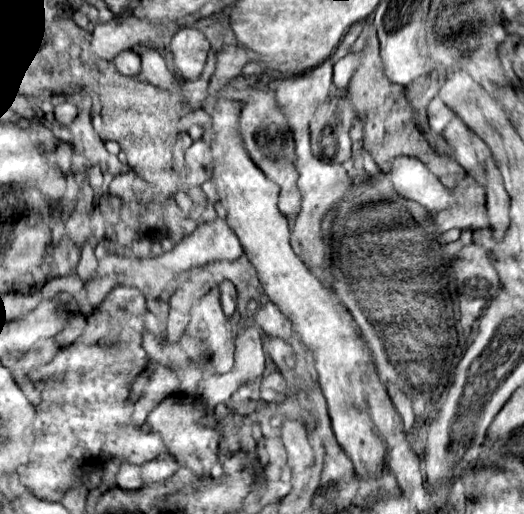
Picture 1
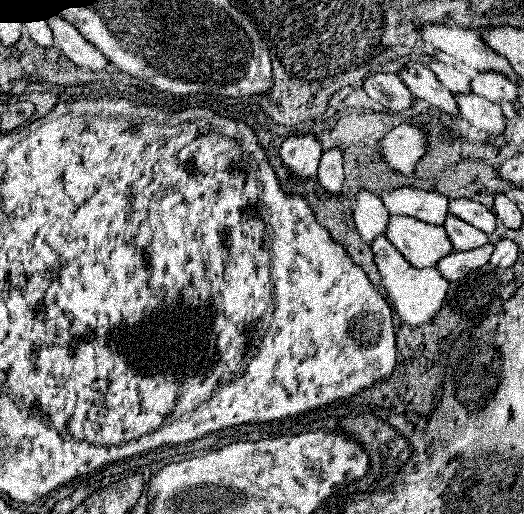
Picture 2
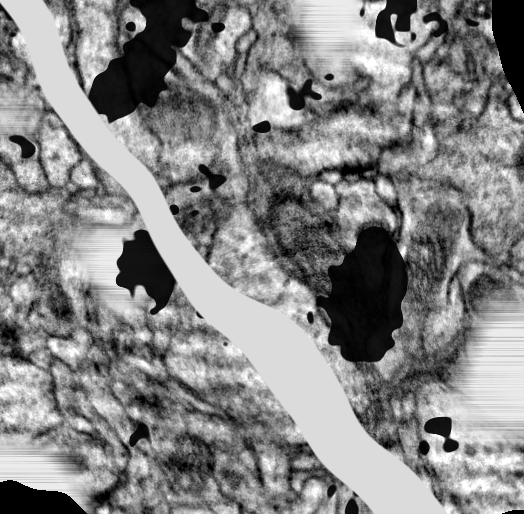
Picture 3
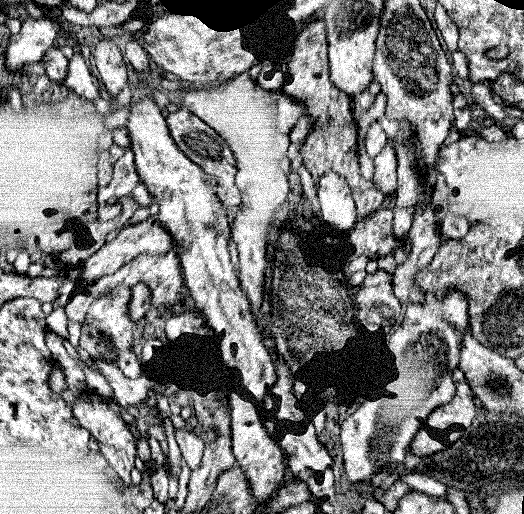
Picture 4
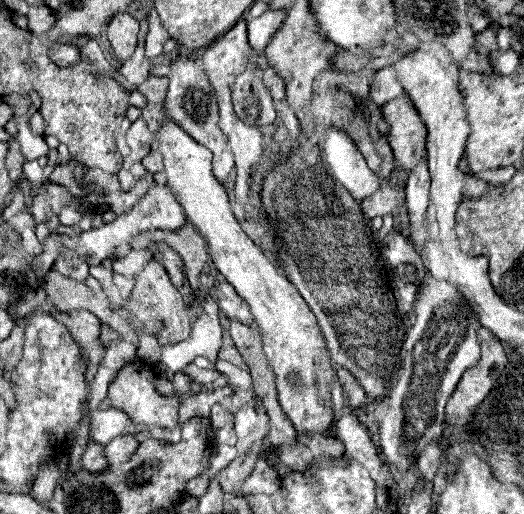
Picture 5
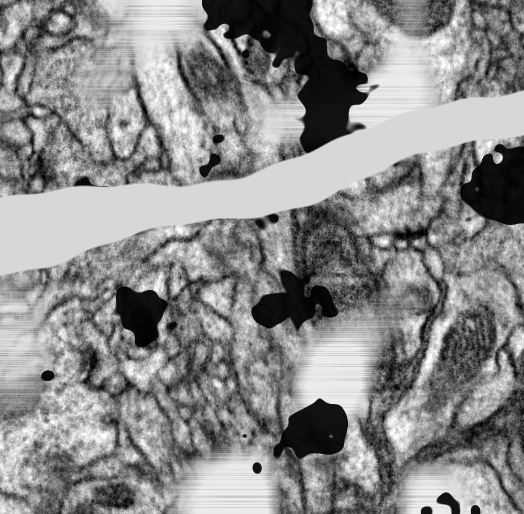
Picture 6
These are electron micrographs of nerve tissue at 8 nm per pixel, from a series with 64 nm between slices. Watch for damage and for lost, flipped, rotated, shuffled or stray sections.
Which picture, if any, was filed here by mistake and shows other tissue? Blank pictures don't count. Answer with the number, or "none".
2

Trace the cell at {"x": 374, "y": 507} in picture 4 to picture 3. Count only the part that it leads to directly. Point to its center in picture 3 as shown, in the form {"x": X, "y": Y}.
{"x": 409, "y": 436}

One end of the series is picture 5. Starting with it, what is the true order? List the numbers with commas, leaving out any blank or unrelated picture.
5, 1, 4, 6, 3

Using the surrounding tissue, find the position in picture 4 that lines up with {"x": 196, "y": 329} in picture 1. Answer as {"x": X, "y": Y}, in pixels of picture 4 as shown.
{"x": 98, "y": 330}

